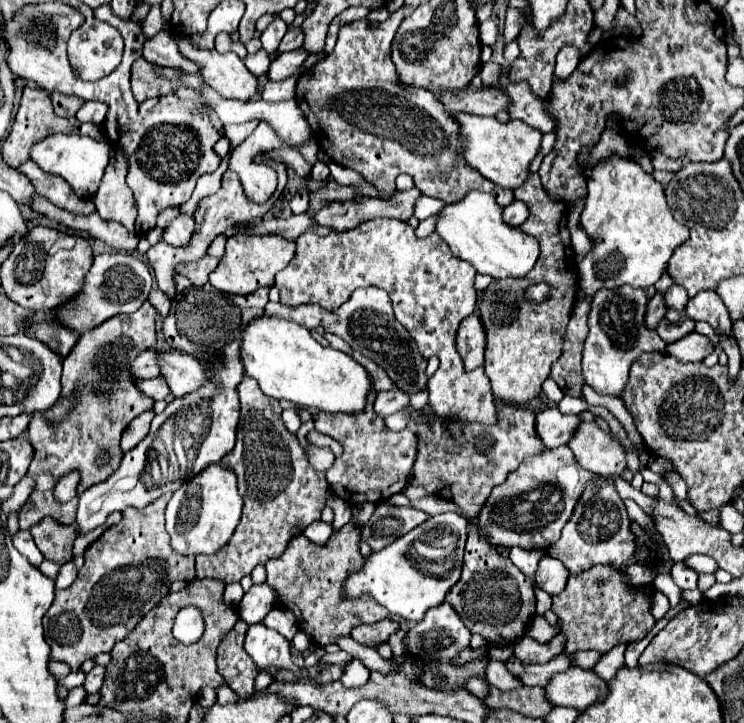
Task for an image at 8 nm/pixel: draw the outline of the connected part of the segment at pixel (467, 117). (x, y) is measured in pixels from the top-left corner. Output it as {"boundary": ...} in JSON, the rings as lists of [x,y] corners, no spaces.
{"boundary":[[[454,114],[454,118],[462,128],[464,158],[472,168],[476,168],[490,182],[508,190],[516,190],[518,186],[522,186],[522,182],[526,182],[526,178],[530,176],[528,168],[536,158],[536,154],[540,152],[542,132],[518,120],[510,120],[502,124],[496,118],[474,116],[474,114]]]}

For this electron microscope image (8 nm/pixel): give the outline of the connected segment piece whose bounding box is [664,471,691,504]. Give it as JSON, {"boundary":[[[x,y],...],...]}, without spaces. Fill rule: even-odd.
{"boundary":[[[668,472],[668,474],[664,475],[664,478],[669,483],[671,488],[673,489],[675,495],[680,499],[689,504],[691,504],[689,497],[688,497],[688,487],[685,481],[680,477],[680,475],[675,472]]]}

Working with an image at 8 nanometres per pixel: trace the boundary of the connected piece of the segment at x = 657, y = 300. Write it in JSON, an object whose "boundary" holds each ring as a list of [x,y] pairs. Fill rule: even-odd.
{"boundary":[[[656,292],[650,302],[648,302],[648,312],[646,312],[646,326],[650,330],[656,330],[658,322],[666,316],[666,302],[664,302],[664,294],[662,292]]]}

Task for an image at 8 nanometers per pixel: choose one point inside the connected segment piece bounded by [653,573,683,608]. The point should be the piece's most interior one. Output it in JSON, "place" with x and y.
{"place":[663,582]}

